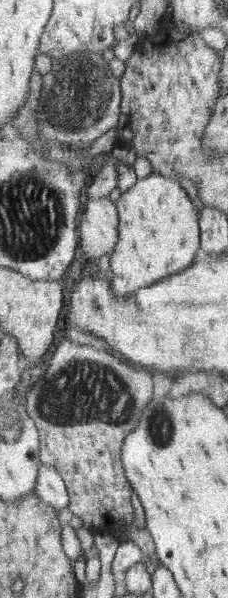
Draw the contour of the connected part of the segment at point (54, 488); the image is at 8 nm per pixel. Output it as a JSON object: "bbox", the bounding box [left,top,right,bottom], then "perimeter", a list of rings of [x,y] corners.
{"bbox":[35,464,70,510],"perimeter":[[[40,464],[39,481],[35,492],[56,510],[64,510],[70,504],[70,495],[62,474],[48,464]]]}

